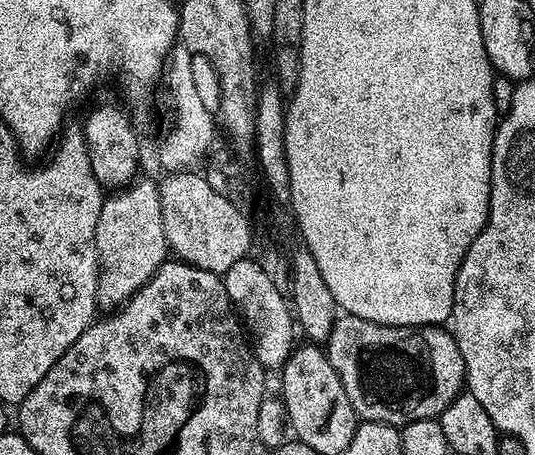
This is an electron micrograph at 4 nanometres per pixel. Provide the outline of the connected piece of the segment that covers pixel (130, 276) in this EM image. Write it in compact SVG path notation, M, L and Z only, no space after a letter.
M136 180L124 190L104 197L101 216L97 220L95 247L99 253L99 306L114 312L151 279L169 258L169 247L165 236L165 220L159 199L159 182Z

